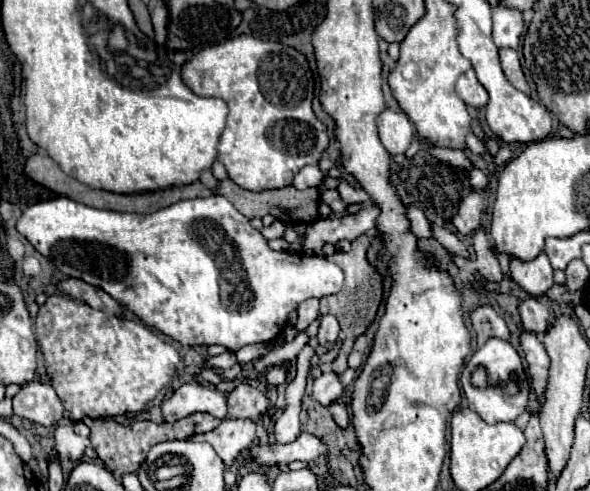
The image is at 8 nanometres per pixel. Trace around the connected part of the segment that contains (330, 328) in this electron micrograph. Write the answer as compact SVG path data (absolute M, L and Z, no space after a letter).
M321 315L321 325L319 325L319 345L335 345L339 337L339 323L333 315Z

